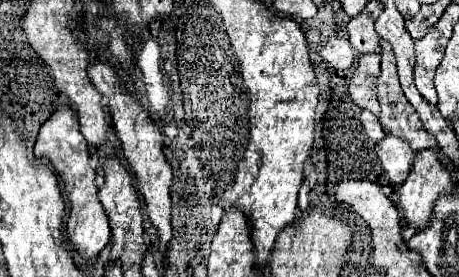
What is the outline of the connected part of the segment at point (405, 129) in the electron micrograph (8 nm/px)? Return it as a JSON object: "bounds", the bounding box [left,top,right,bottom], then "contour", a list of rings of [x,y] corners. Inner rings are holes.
{"bounds":[376,39,436,151],"contour":[[[384,39],[380,41],[380,45],[382,46],[382,71],[380,71],[380,77],[378,77],[378,81],[376,81],[378,101],[380,101],[380,107],[382,107],[380,123],[384,125],[384,129],[386,129],[390,135],[408,141],[414,151],[422,151],[422,149],[434,147],[434,145],[436,145],[434,137],[422,127],[422,121],[420,121],[418,113],[414,111],[414,107],[408,103],[408,99],[404,97],[404,93],[402,93],[402,89],[400,89],[400,81],[398,81],[398,75],[396,75],[396,57],[394,57],[394,53],[392,53],[392,47],[390,47]]]}

